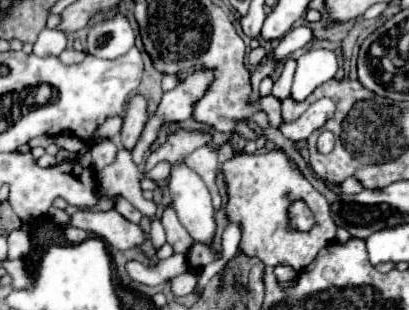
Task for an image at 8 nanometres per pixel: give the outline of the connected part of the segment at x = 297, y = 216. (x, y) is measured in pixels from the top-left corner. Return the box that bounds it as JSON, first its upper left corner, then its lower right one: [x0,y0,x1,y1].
[288,200,314,232]

